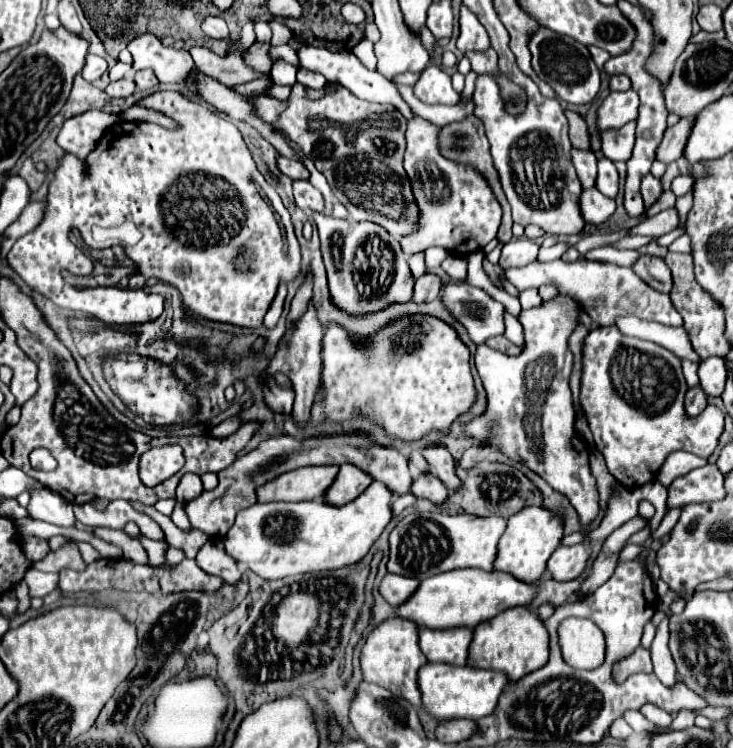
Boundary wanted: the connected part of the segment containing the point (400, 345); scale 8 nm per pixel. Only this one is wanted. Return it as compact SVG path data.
M412 314L390 320L384 328L368 336L368 342L356 342L356 338L336 322L326 326L322 338L322 389L324 396L315 401L311 409L313 424L323 419L344 422L360 412L376 420L384 432L402 442L414 442L428 436L432 430L450 432L452 422L468 412L476 402L474 378L470 372L470 350L460 340L458 332L444 320L428 314Z

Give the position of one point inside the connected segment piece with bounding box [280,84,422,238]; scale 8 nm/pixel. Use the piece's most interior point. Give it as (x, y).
(358, 145)

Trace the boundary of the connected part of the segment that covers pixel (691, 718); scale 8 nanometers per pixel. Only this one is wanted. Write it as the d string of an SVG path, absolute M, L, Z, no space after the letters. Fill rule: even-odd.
M682 709L679 710L677 718L675 718L672 724L665 729L660 728L660 732L667 732L668 730L681 730L684 728L690 728L695 725L695 718L697 713L692 710Z

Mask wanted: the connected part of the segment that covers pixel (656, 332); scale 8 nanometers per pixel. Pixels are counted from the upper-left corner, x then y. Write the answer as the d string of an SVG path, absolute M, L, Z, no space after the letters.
M618 318L616 320L618 328L626 336L636 336L642 340L652 340L668 350L672 350L680 360L690 360L690 362L700 362L698 354L694 352L686 330L680 328L668 328L658 322L646 322L640 318Z

